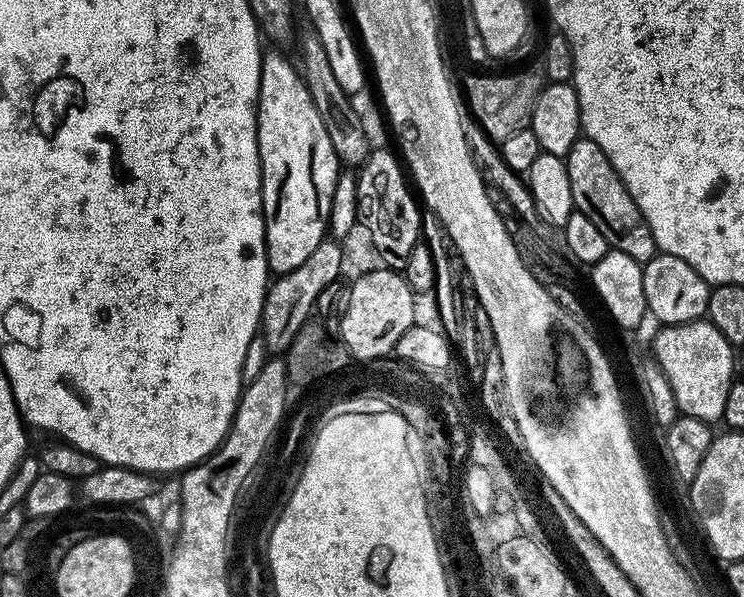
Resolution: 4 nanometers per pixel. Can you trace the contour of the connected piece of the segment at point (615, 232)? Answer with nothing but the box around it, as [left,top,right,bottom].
[563,138,658,266]

